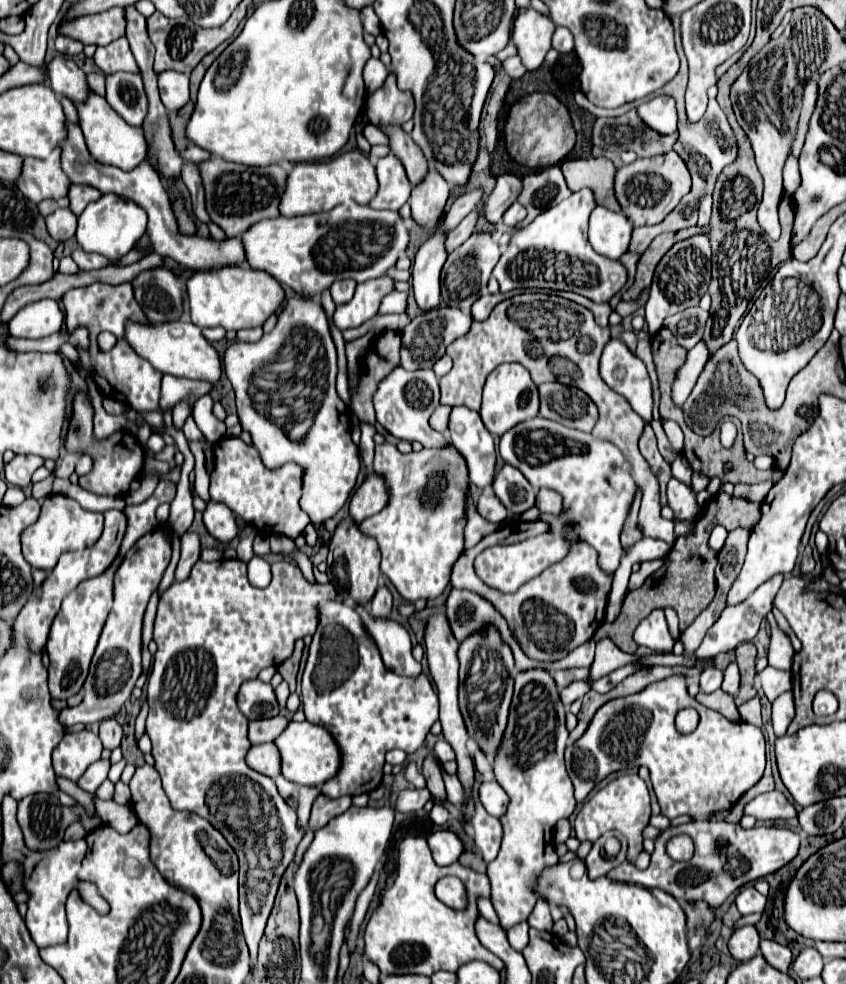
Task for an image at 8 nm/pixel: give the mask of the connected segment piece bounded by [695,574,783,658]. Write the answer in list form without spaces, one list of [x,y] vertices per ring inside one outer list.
[[[783,574],[779,576],[771,576],[771,580],[767,580],[767,584],[761,584],[747,600],[743,600],[743,604],[735,604],[731,608],[725,608],[723,614],[719,616],[719,620],[713,624],[713,628],[707,632],[703,644],[697,648],[697,656],[701,658],[709,658],[709,656],[717,656],[721,652],[729,652],[729,650],[735,650],[741,642],[751,642],[755,636],[757,636],[757,630],[759,630],[759,624],[761,620],[767,616],[767,612],[771,610],[773,606],[773,600],[779,592],[783,584]]]

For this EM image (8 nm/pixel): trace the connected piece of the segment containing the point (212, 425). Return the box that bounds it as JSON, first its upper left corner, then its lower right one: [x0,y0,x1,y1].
[193,394,225,442]

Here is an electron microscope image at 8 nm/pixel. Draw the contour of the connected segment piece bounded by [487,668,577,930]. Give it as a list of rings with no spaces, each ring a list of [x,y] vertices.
[[[531,668],[515,676],[509,724],[493,768],[497,782],[509,794],[511,802],[505,816],[501,816],[503,842],[499,856],[487,864],[487,876],[491,880],[491,902],[505,930],[529,918],[537,902],[533,884],[539,872],[559,860],[551,840],[553,826],[559,820],[569,818],[577,806],[573,784],[563,758],[569,738],[565,714],[567,712],[559,700],[557,684],[547,668]]]

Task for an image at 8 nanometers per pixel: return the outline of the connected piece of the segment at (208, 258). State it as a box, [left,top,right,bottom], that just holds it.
[61,124,247,270]

